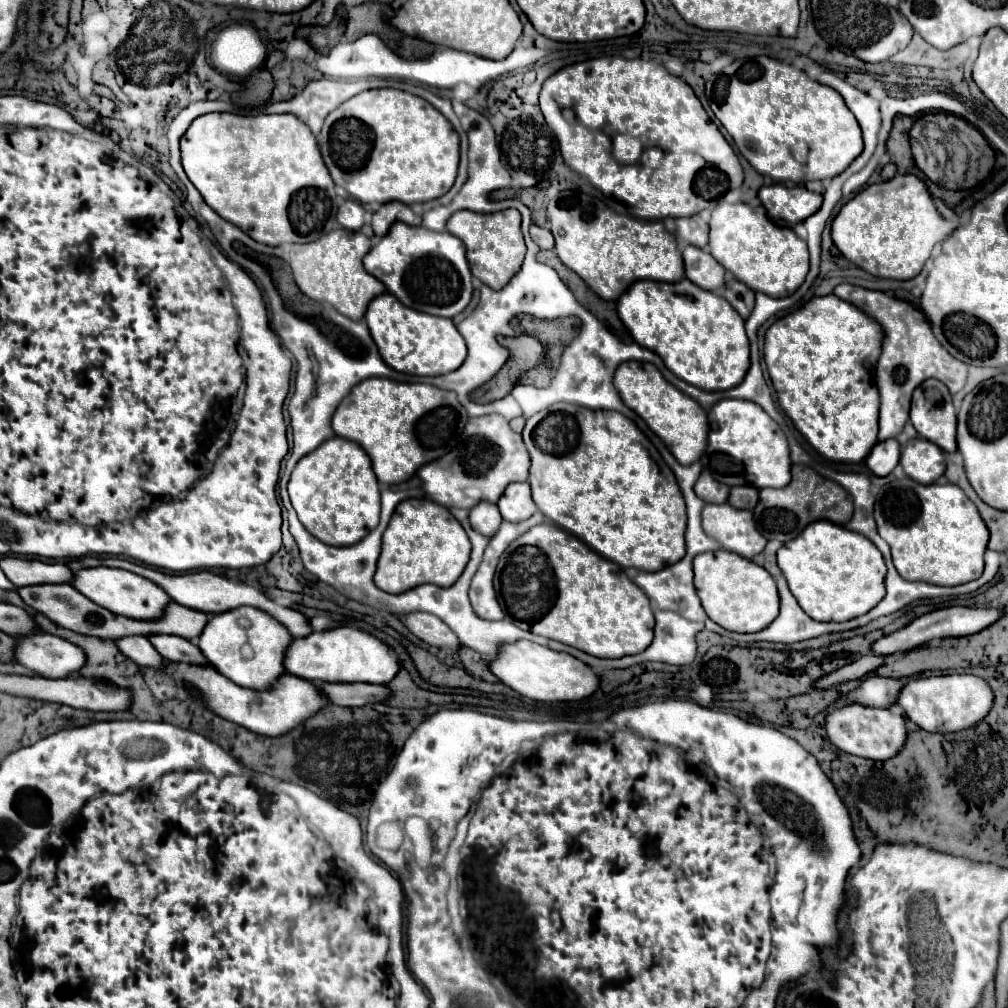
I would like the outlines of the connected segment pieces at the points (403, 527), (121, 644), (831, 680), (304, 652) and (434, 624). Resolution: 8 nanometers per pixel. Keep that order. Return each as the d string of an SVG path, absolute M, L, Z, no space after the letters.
M428 498L400 502L382 536L382 552L374 582L380 590L402 594L420 584L452 586L470 558L470 540L460 522L440 504Z
M124 636L124 640L116 640L116 648L140 666L162 666L162 656L144 636Z
M874 652L858 658L856 662L832 672L830 676L824 676L816 682L816 688L828 688L828 686L834 686L838 682L846 682L846 680L858 680L862 678L864 674L876 670L880 664L886 664L888 660L892 660L892 656L876 656Z
M336 626L324 632L312 632L304 638L294 638L284 652L284 670L298 678L320 682L368 682L386 684L398 672L398 658L388 652L388 646L364 630Z
M410 612L410 614L402 614L398 616L398 620L420 640L432 644L432 646L450 646L450 648L458 648L460 642L454 636L454 632L442 622L438 620L434 614L428 612Z

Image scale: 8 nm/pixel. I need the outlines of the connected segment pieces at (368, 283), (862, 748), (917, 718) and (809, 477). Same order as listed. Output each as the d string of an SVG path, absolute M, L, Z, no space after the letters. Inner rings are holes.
M336 228L320 236L320 240L314 240L312 244L292 244L290 266L294 280L302 294L306 294L308 298L316 302L326 300L346 318L362 320L370 300L386 292L384 284L370 276L362 266L362 258L368 254L370 248L372 240L368 236L346 228Z
M848 704L830 712L826 716L824 728L830 744L834 744L838 750L870 760L892 758L906 740L906 718L902 714L894 714L882 708L868 708L862 704Z
M950 674L950 676L930 676L930 678L910 680L898 692L896 706L904 712L908 720L912 720L922 730L946 734L970 728L972 724L980 722L988 714L992 700L994 694L982 678L970 674Z
M794 464L792 466L792 482L780 490L776 488L764 488L760 490L760 502L754 508L754 520L760 528L762 536L768 540L776 538L780 542L788 542L794 536L798 536L810 522L816 520L830 520L834 524L846 524L850 522L854 512L850 494L836 482L816 474L810 466Z

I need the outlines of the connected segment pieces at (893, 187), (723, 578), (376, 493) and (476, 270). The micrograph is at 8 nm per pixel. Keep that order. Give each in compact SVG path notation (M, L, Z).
M904 174L858 192L834 218L832 240L850 262L868 274L890 280L910 280L920 274L934 244L950 236L956 226L956 212L932 196L920 178Z
M716 550L698 554L694 558L694 586L708 618L730 632L760 632L778 616L778 590L772 576L762 566L742 556L736 556L734 552Z
M334 436L296 464L288 494L304 528L330 546L360 542L380 520L380 490L368 454L352 440Z
M458 210L448 220L448 232L464 242L472 274L492 290L502 290L508 284L508 280L522 268L526 244L520 230L518 210L502 210L494 214L476 214L470 210Z

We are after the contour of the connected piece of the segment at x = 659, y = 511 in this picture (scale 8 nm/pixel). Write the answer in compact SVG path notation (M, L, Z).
M552 404L550 408L534 414L532 418L526 420L522 438L526 440L526 448L530 452L532 458L532 466L530 466L530 478L528 484L532 486L532 500L536 502L536 506L540 508L540 512L552 520L556 526L564 528L566 532L574 534L576 538L580 538L582 542L586 542L592 550L596 550L598 554L602 554L604 558L620 564L622 568L638 568L638 570L646 570L646 572L656 572L662 570L670 564L676 564L678 560L684 558L686 554L686 540L684 540L684 532L686 532L686 504L682 498L682 492L676 484L674 472L668 468L668 464L664 464L662 456L658 454L658 450L652 446L650 440L646 440L646 436L638 430L638 426L626 418L620 412L592 412L588 408L580 408L580 406L572 406L572 404Z

